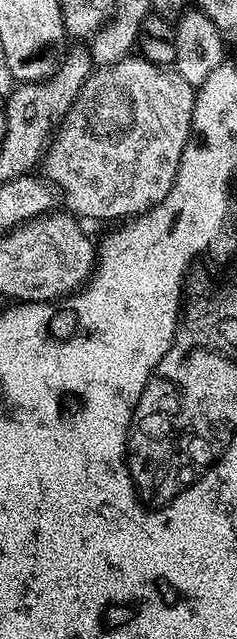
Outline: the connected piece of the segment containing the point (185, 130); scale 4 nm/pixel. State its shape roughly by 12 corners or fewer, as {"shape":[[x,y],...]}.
{"shape":[[149,60],[135,138],[56,131],[66,211],[122,221],[171,193],[197,88]]}

